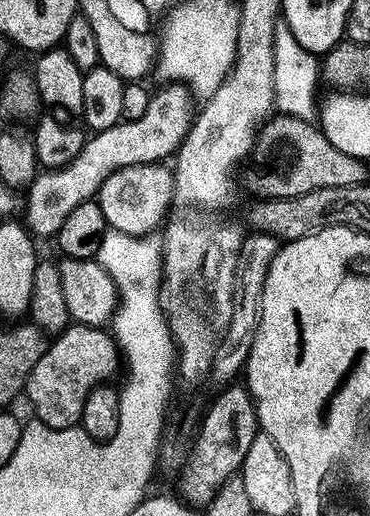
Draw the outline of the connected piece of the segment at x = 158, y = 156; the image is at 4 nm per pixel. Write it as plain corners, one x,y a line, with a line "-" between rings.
165,83
160,87
162,89
158,93
154,92
150,96
147,111
139,119
120,120
109,130
94,132
70,165
36,174
27,190
27,200
23,206
23,221
30,234
38,238
52,238
75,207
79,207
83,201
96,198
97,190
115,170
128,165
161,163
176,154
195,120
195,97
189,92
187,85

